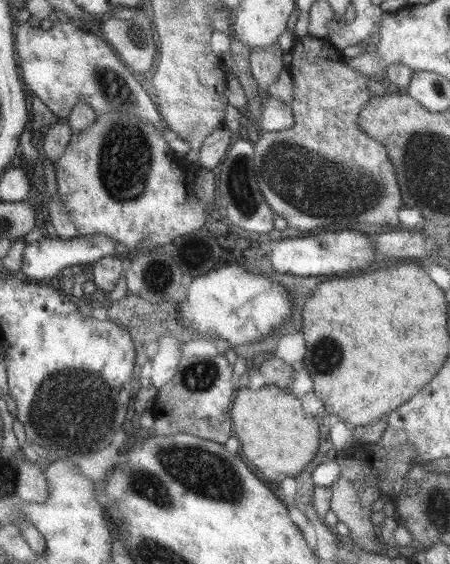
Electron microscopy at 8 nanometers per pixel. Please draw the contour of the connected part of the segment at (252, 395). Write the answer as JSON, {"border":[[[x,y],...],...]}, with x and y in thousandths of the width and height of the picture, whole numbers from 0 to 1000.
{"border":[[[587,681],[576,691],[533,688],[513,718],[511,736],[520,771],[531,778],[536,803],[556,817],[560,833],[589,856],[618,858],[636,846],[656,848],[693,817],[707,794],[707,752],[700,738],[680,732],[667,709],[649,702],[640,690]]]}

